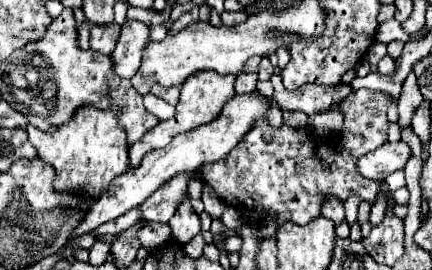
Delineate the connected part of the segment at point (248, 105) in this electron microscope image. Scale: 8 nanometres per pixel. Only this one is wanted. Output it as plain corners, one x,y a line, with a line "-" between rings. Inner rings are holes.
253,91
253,93
247,93
247,95
235,95
211,123
199,125
197,129
191,129
189,133
181,133
181,137
175,137
163,149
149,151
143,157
139,169
127,171
121,177
117,177
101,193
101,197
93,203
93,209
87,211
87,215
79,221
79,225
71,231
69,237
79,237
79,235
85,235
85,233
91,233
99,225
103,225
107,221
113,221
113,219
121,217
123,213
127,213
129,209
141,205
153,191
157,191
165,181
169,181
169,177
175,177
177,173
183,173
183,171
189,171
189,169
199,169
203,163
219,161
253,127
253,119
265,117
267,111
269,111
269,103
263,95
259,95
259,91

